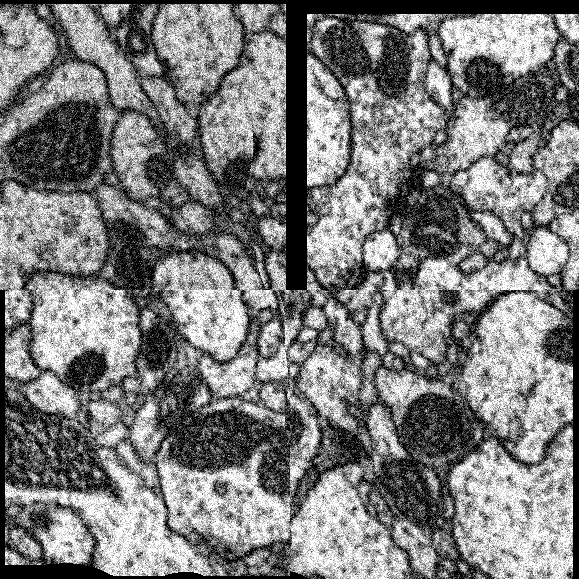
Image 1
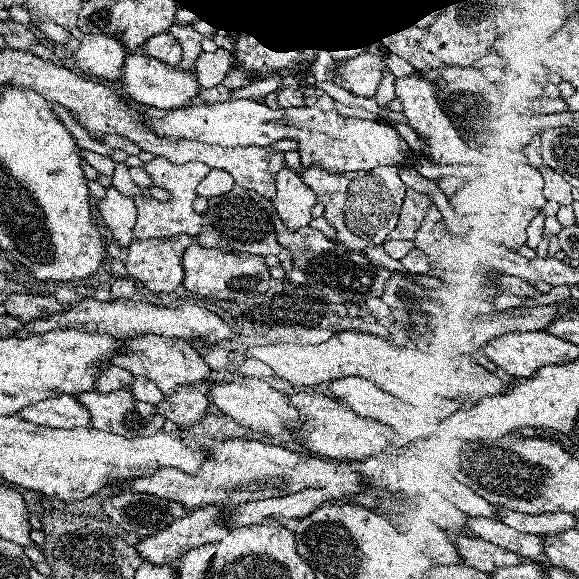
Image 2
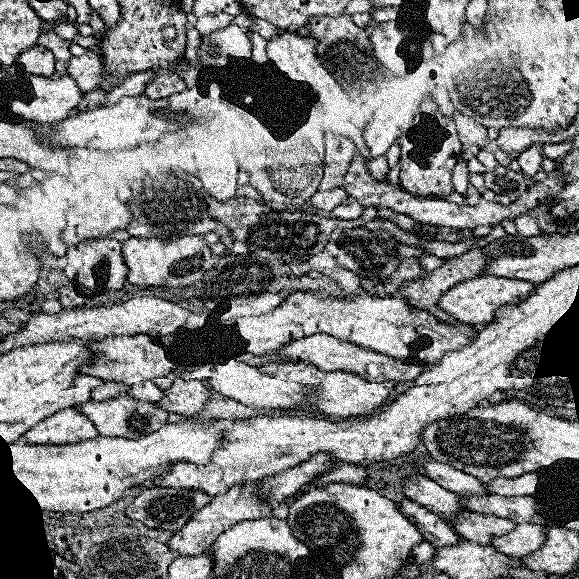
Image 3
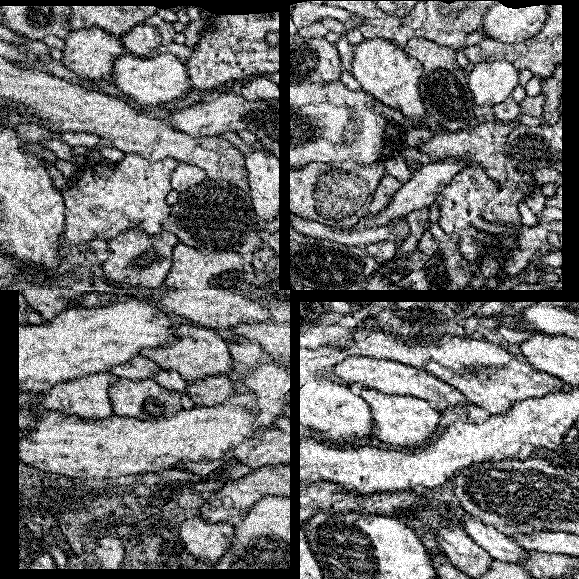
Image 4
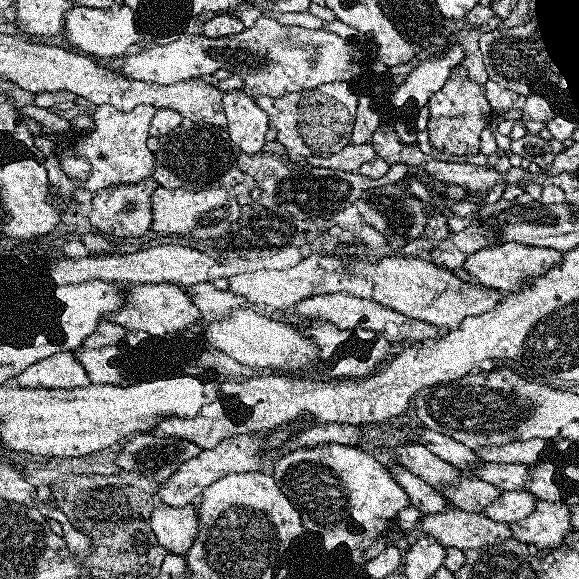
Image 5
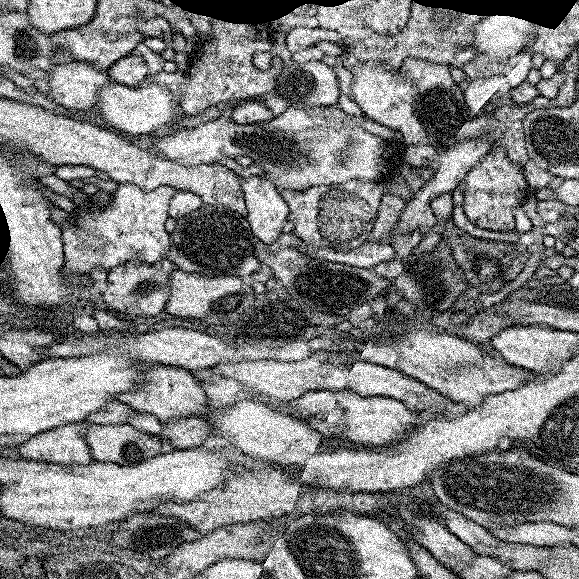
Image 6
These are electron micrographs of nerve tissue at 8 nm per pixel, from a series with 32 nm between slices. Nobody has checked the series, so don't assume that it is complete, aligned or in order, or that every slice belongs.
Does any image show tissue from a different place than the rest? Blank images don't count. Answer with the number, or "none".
1

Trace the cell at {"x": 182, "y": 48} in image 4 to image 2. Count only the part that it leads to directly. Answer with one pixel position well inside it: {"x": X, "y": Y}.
{"x": 212, "y": 68}

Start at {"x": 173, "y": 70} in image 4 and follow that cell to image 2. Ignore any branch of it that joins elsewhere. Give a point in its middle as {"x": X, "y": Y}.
{"x": 146, "y": 81}

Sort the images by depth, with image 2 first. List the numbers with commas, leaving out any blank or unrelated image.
2, 3, 5, 6, 4

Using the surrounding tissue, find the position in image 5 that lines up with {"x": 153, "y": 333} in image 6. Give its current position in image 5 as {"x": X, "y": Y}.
{"x": 143, "y": 253}

